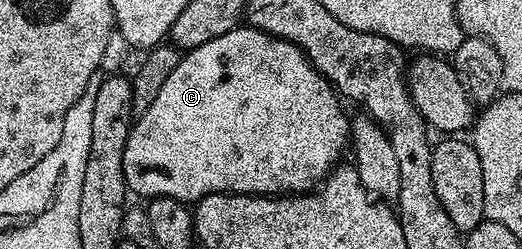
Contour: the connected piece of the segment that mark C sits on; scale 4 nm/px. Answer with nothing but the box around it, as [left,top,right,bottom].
[123,26,351,202]

